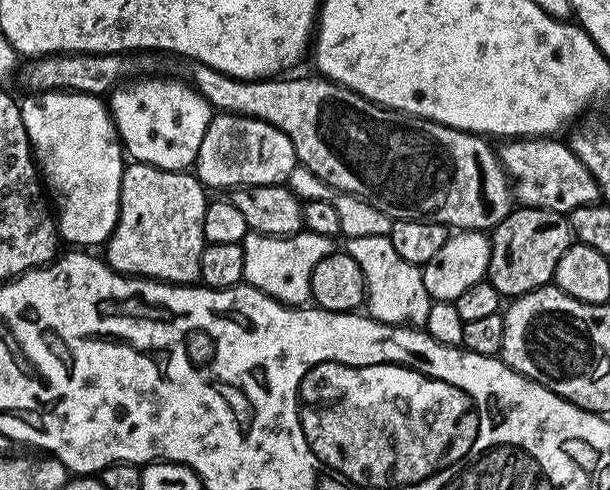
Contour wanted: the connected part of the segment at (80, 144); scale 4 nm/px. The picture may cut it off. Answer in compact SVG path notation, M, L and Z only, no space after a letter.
M39 91L30 93L21 100L22 120L24 129L28 133L30 150L34 156L35 164L40 172L41 182L52 200L53 210L56 212L56 222L58 234L63 240L66 239L70 245L77 245L82 249L94 249L94 246L105 244L110 234L114 231L114 226L118 220L118 210L120 209L120 181L122 180L122 169L124 166L124 148L122 140L118 138L118 131L114 128L114 120L111 119L107 104L97 95L81 95L75 91Z

